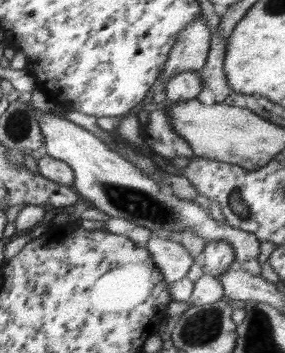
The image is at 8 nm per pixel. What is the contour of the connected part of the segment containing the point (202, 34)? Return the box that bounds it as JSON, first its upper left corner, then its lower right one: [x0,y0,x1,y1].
[161,16,211,84]

